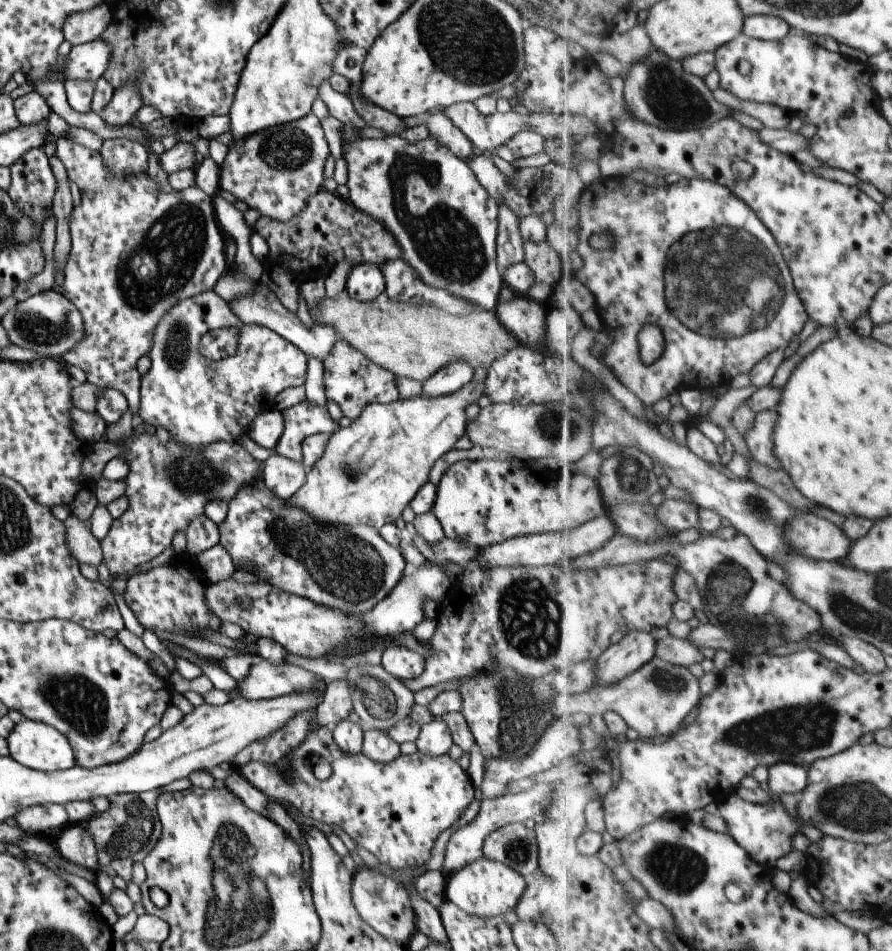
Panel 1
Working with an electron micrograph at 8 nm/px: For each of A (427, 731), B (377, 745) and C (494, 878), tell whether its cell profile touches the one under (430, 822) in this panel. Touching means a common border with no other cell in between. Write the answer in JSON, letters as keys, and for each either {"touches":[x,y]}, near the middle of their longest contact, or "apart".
{"A":{"touches":[430,755]},"B":{"touches":[378,761]},"C":"apart"}

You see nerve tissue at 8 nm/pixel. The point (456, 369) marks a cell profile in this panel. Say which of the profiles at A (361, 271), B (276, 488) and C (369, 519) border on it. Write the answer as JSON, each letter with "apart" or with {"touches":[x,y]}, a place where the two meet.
{"A":"apart","B":"apart","C":{"touches":[446,393]}}

